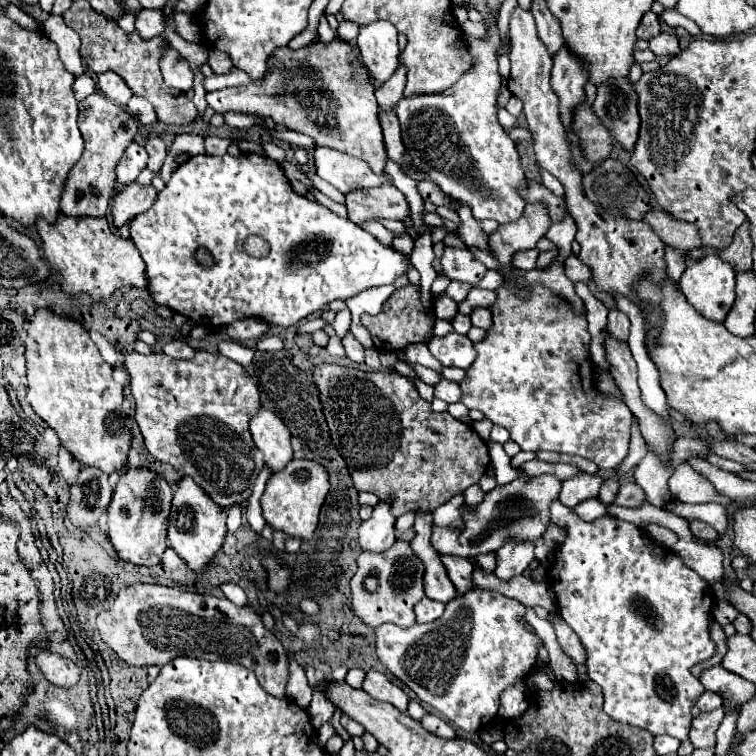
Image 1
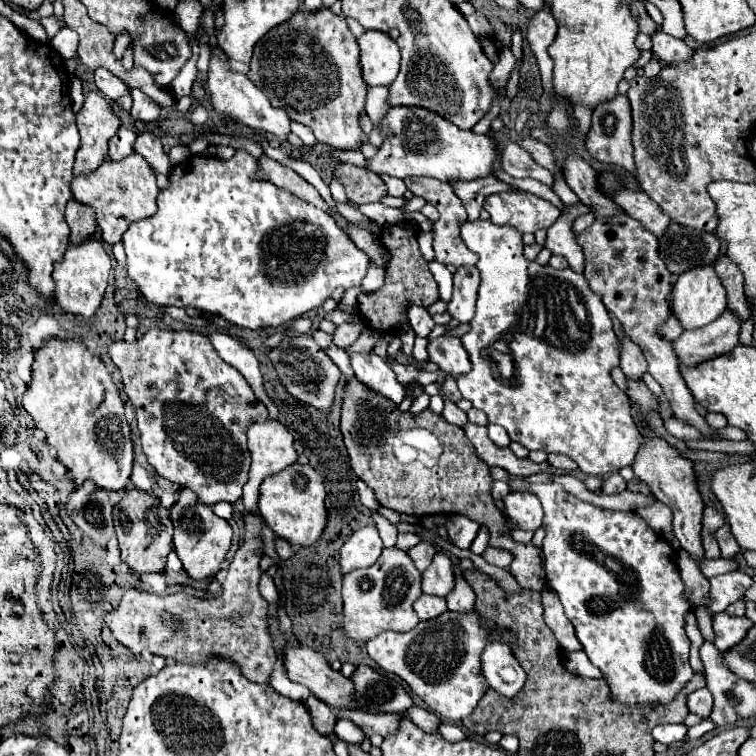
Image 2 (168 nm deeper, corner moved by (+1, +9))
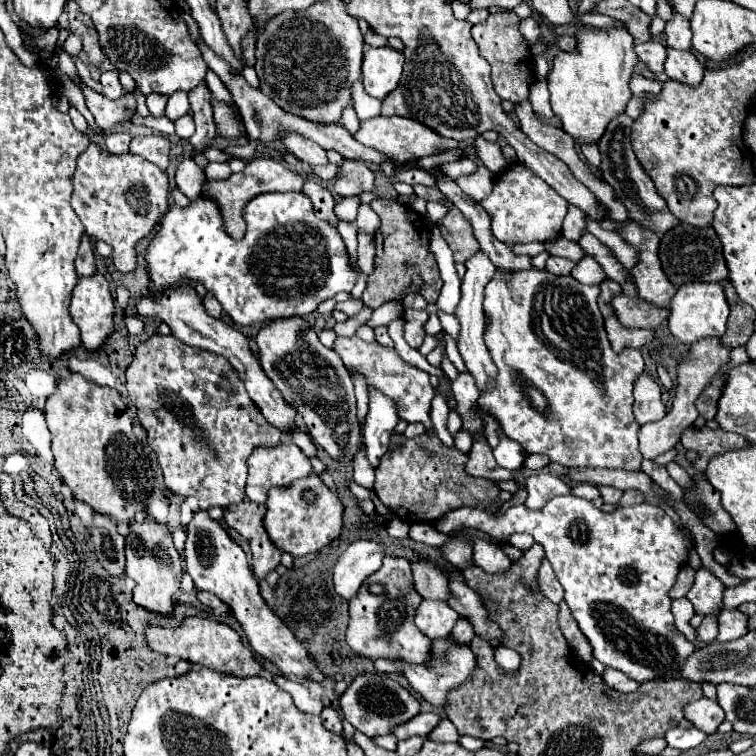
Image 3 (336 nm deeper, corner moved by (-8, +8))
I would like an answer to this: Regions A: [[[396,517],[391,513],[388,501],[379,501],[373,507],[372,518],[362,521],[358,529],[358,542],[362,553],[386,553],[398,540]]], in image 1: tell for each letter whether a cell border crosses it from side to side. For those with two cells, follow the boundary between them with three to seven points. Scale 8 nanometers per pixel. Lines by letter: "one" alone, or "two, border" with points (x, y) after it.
A: one

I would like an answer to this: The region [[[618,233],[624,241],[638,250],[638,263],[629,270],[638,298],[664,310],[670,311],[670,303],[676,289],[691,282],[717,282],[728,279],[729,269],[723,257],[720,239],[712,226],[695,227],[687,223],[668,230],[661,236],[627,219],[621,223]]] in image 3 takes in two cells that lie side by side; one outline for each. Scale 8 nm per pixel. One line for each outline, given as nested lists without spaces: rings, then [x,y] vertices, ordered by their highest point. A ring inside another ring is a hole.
[[[629,219],[621,225],[618,233],[628,245],[638,250],[638,263],[629,270],[629,276],[638,289],[637,297],[651,303],[651,306],[670,311],[670,303],[677,287],[667,279],[658,258],[661,236]]]
[[[679,223],[661,235],[658,258],[667,279],[677,288],[691,282],[720,283],[728,279],[729,269],[723,257],[722,244],[712,226],[695,227]]]

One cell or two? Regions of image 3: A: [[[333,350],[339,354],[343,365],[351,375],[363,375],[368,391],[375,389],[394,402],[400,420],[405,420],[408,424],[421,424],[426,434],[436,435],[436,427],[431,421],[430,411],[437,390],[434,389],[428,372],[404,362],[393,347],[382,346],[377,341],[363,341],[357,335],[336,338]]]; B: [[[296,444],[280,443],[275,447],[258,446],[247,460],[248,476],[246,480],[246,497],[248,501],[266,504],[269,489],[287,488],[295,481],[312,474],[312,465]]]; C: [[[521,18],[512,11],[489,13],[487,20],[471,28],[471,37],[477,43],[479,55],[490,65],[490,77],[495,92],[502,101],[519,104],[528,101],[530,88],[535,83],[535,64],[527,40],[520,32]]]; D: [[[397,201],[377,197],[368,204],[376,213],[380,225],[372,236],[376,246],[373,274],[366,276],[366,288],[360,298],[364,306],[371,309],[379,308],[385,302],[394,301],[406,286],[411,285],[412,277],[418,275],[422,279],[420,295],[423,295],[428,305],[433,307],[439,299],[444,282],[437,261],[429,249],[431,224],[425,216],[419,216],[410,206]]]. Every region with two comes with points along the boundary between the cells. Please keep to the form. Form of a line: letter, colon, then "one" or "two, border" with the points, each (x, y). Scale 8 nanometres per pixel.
A: one
B: one
C: one
D: one

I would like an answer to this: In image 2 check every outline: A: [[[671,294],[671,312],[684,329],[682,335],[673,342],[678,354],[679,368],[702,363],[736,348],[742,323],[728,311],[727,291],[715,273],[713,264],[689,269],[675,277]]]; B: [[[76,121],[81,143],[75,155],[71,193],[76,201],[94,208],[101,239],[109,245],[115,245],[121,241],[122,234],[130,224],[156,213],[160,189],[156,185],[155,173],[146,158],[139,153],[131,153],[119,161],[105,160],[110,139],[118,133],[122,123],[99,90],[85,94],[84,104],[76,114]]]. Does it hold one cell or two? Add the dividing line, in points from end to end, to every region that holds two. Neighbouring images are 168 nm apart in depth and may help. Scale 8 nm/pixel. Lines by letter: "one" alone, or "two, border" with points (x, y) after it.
A: two, border (727, 311), (725, 310), (707, 324), (684, 330)
B: two, border (104, 159), (91, 172), (75, 175)

